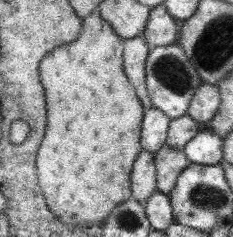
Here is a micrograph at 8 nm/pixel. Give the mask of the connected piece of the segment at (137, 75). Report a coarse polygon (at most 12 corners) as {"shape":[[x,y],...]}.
{"shape":[[143,35],[125,39],[124,70],[153,108],[145,83],[150,51]]}

